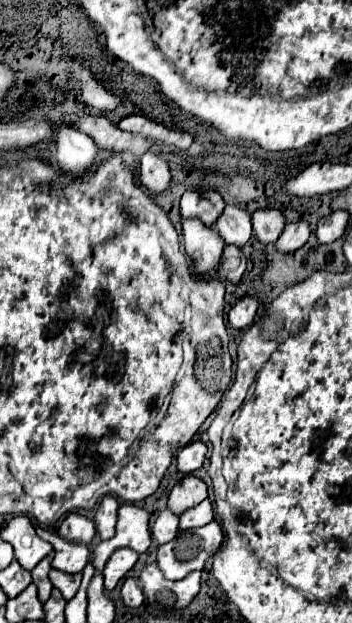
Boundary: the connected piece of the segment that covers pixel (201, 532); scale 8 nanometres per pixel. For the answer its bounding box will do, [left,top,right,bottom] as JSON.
[157,520,223,580]

